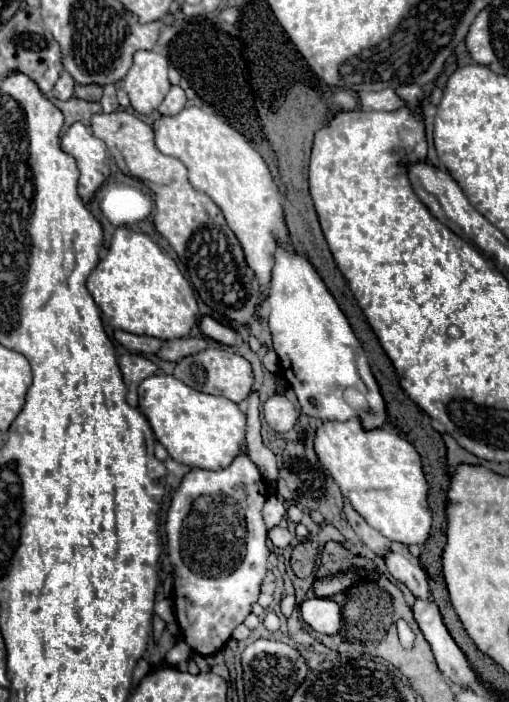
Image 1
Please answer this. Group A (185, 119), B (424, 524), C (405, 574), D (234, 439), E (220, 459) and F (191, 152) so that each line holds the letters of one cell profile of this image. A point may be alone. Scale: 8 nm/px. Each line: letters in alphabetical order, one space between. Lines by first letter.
A F
B
C
D E

